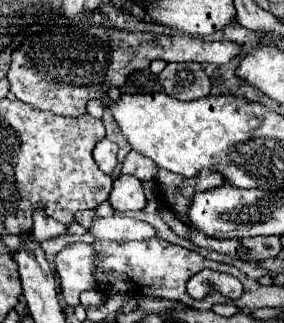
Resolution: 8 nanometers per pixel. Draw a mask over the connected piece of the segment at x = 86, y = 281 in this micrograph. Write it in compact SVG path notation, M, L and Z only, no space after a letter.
M73 243L55 257L55 271L61 281L61 293L71 307L79 303L81 291L97 289L93 277L93 261L93 247L85 243Z

